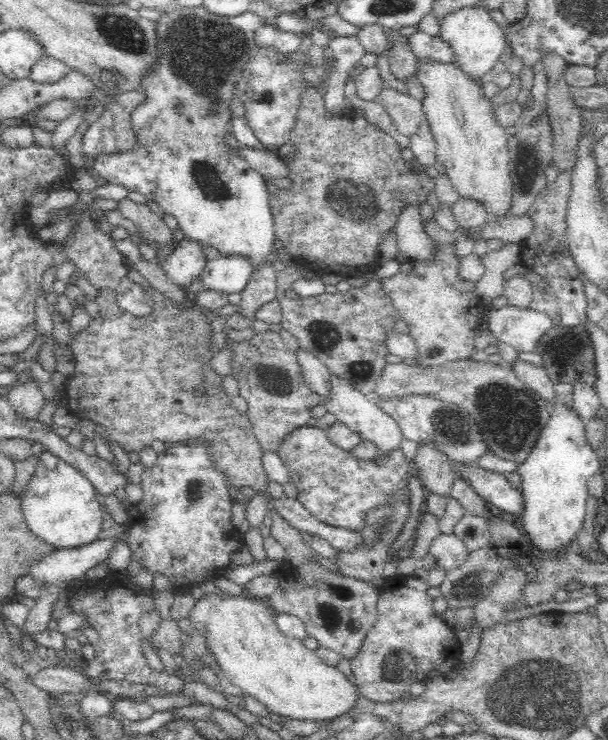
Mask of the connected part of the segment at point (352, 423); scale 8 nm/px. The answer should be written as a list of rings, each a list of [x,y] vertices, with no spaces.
[[[333,377],[333,386],[334,395],[330,401],[327,401],[326,409],[336,417],[337,421],[346,425],[354,435],[358,435],[362,443],[374,445],[374,449],[378,453],[378,456],[374,458],[386,459],[389,455],[399,450],[403,440],[402,432],[392,418],[378,410],[378,407],[374,406],[371,398],[368,398],[367,395],[354,391],[346,381],[340,381],[338,378]]]

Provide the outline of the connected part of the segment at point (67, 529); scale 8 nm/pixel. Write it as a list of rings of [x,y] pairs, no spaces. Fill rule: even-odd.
[[[44,451],[38,456],[35,471],[20,496],[25,522],[34,536],[56,550],[92,544],[98,540],[103,523],[103,510],[96,493],[91,482],[72,465]]]

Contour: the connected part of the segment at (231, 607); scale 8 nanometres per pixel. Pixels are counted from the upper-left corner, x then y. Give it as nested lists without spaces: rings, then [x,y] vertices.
[[[206,594],[195,602],[189,619],[191,623],[198,623],[208,629],[210,649],[216,653],[218,668],[224,671],[230,684],[258,699],[271,712],[291,719],[329,724],[356,708],[360,694],[354,682],[348,680],[336,667],[325,664],[314,651],[304,646],[303,641],[284,636],[276,626],[274,612],[266,603],[260,604],[259,600],[252,600],[243,594]]]

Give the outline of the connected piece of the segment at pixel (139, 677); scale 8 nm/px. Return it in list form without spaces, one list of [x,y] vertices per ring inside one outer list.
[[[109,572],[101,581],[96,584],[96,590],[86,592],[86,596],[82,598],[73,598],[71,596],[67,602],[74,607],[75,614],[85,614],[90,626],[98,632],[98,644],[95,644],[96,656],[95,660],[83,670],[83,672],[93,681],[103,679],[112,680],[129,680],[139,685],[152,685],[159,689],[161,695],[176,694],[178,695],[185,681],[176,674],[156,673],[147,663],[145,655],[142,651],[142,633],[139,629],[138,621],[142,614],[153,610],[151,606],[150,592],[136,585],[126,574],[118,574],[117,572]]]

